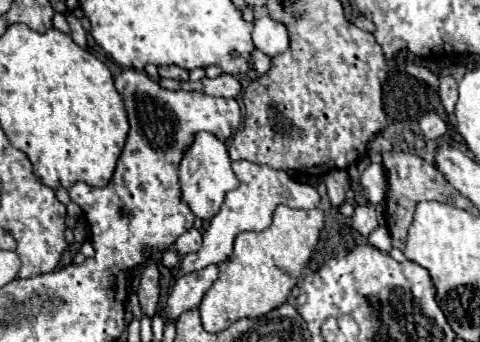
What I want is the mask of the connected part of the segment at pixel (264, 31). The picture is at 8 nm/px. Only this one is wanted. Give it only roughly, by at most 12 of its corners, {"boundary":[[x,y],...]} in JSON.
{"boundary":[[255,20],[253,44],[267,56],[289,48],[285,24]]}

